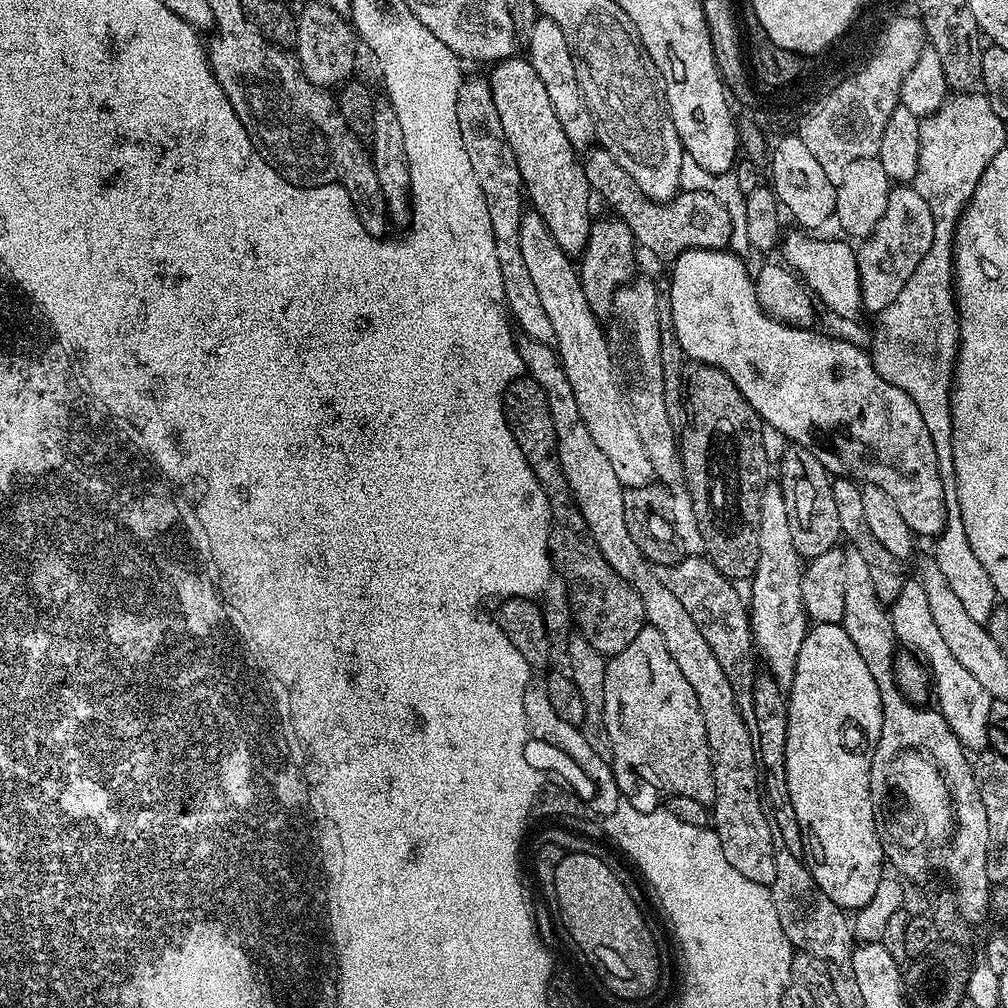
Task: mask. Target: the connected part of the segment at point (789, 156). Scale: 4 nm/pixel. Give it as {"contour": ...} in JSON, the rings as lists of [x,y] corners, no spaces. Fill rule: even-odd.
{"contour":[[[799,134],[784,136],[776,144],[772,152],[772,181],[770,187],[776,194],[776,199],[782,205],[783,211],[788,212],[797,220],[799,227],[804,230],[820,230],[827,220],[831,221],[836,215],[836,186],[837,181],[822,170],[822,166],[810,154],[806,142],[802,142]]]}

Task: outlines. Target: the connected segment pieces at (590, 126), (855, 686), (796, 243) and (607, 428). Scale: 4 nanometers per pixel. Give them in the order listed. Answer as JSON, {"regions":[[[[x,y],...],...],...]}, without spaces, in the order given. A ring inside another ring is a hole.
{"regions":[[[[537,15],[526,44],[527,59],[531,60],[534,70],[538,70],[538,78],[542,78],[542,83],[546,86],[554,114],[558,114],[558,122],[562,122],[562,130],[566,130],[566,138],[570,138],[570,142],[578,150],[591,149],[596,140],[596,123],[584,101],[576,73],[576,59],[566,42],[566,34],[562,34],[562,26],[558,26],[558,22],[548,16]]],[[[813,623],[807,629],[786,699],[786,779],[790,802],[801,826],[802,859],[830,902],[845,910],[861,908],[874,898],[878,882],[886,876],[886,859],[875,833],[874,799],[870,786],[871,759],[882,732],[882,703],[870,669],[866,667],[862,654],[858,654],[858,646],[854,646],[850,634],[846,634],[843,623]]],[[[804,230],[785,231],[778,252],[781,252],[783,263],[791,268],[807,286],[813,297],[821,305],[824,304],[836,316],[844,320],[852,320],[864,307],[860,274],[856,262],[857,249],[848,245],[847,239],[819,240],[819,235],[809,234]]],[[[535,210],[525,211],[519,241],[522,242],[522,256],[526,258],[526,270],[530,270],[530,278],[554,326],[556,355],[566,370],[566,378],[570,378],[570,390],[574,390],[578,414],[582,414],[582,422],[586,422],[594,446],[606,454],[610,466],[614,466],[614,474],[618,474],[618,482],[625,488],[649,487],[654,480],[650,457],[646,455],[646,446],[642,446],[642,438],[638,438],[638,430],[628,411],[628,401],[618,383],[605,325],[601,317],[590,310],[586,294],[582,294],[580,273],[573,257],[558,246],[554,234],[550,234],[546,222]]]]}

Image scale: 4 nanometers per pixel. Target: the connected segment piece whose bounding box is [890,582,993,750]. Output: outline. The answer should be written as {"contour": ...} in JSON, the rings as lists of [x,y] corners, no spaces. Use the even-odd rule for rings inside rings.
{"contour":[[[919,582],[905,583],[900,597],[891,605],[890,615],[892,625],[896,627],[896,638],[904,644],[909,653],[915,654],[926,665],[929,673],[934,677],[934,696],[940,699],[938,711],[944,716],[960,743],[965,749],[984,750],[988,748],[988,719],[993,698],[982,685],[958,663],[958,658],[950,654],[934,617],[930,615],[930,605],[926,599],[926,590]]]}

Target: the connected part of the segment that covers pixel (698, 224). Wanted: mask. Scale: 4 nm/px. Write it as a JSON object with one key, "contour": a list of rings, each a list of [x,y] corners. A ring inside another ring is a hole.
{"contour":[[[602,146],[593,147],[583,157],[582,163],[589,189],[595,195],[597,192],[616,211],[613,213],[619,220],[630,226],[630,234],[641,249],[649,248],[654,255],[668,262],[691,248],[729,247],[732,216],[714,193],[681,190],[673,200],[651,200],[638,190],[638,182],[634,182],[634,178],[630,178],[630,174],[626,174],[626,170],[622,170],[622,166],[618,166],[618,162],[614,162],[612,155]]]}

